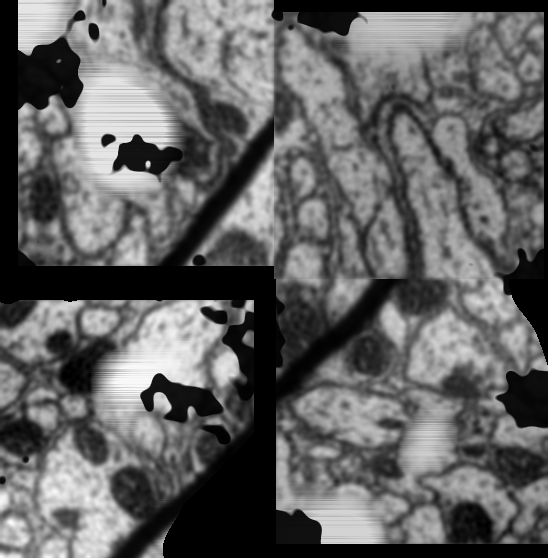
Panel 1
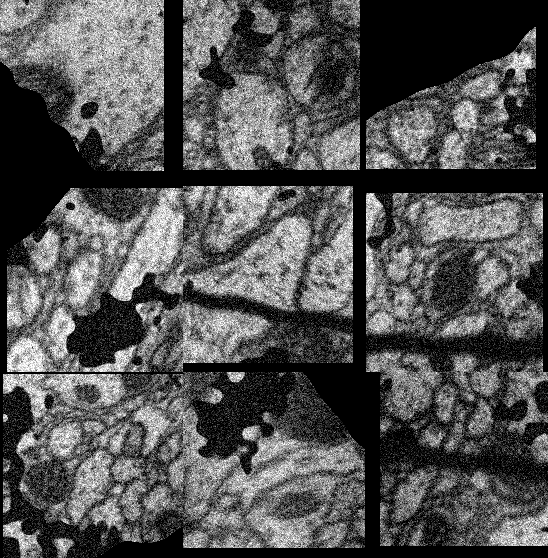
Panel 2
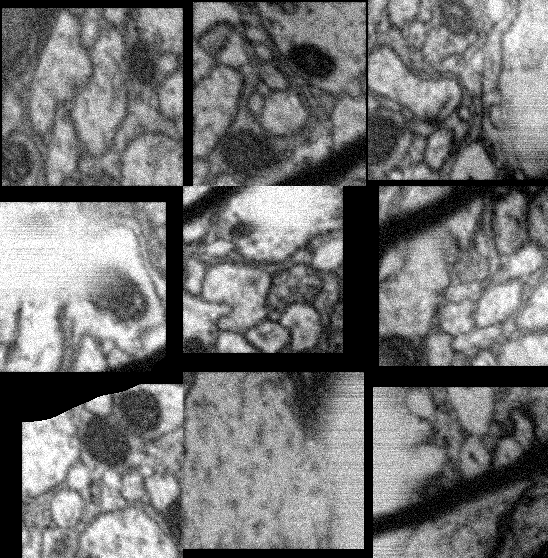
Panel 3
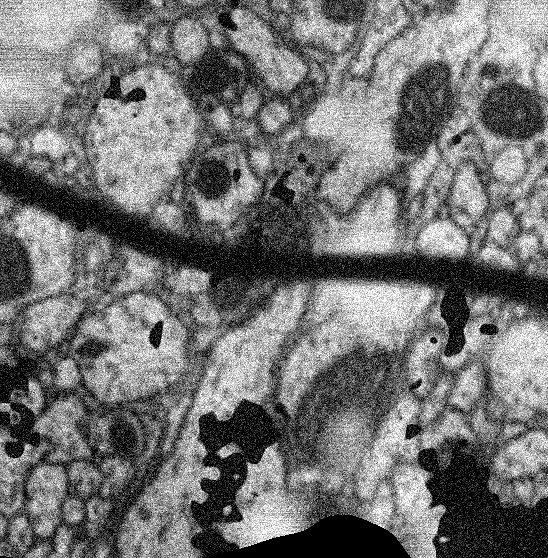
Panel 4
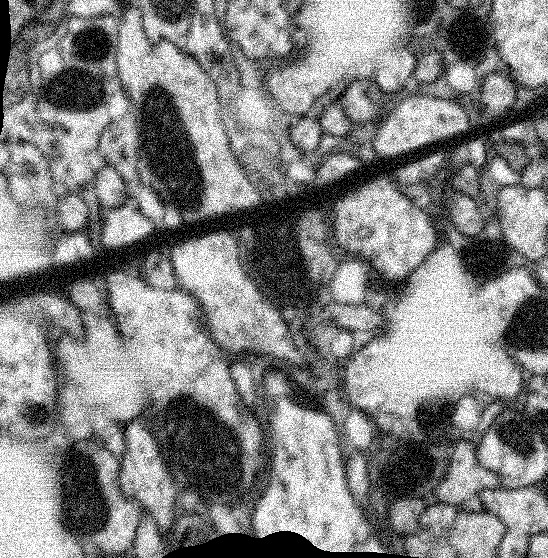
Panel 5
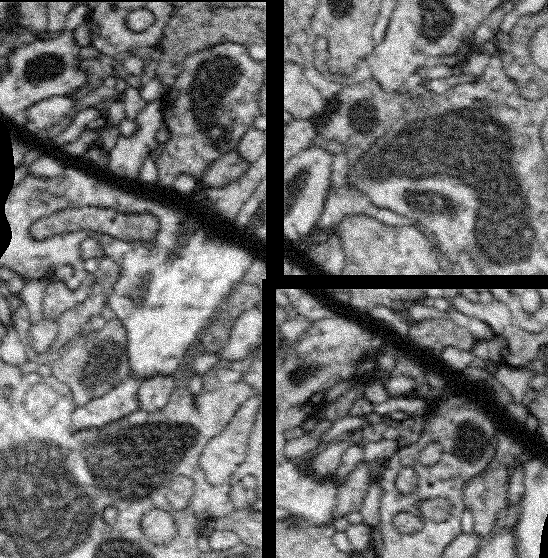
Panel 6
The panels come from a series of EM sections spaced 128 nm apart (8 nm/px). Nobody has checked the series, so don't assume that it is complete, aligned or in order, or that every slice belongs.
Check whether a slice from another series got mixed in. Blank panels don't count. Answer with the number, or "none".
6

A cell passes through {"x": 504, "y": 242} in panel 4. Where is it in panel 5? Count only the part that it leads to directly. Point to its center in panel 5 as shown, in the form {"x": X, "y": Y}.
{"x": 71, "y": 212}

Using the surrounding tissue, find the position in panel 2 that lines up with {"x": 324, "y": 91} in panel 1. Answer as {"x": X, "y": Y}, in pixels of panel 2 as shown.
{"x": 171, "y": 218}

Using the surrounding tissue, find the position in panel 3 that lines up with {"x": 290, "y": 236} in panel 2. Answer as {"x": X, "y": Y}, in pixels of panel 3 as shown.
{"x": 524, "y": 414}

